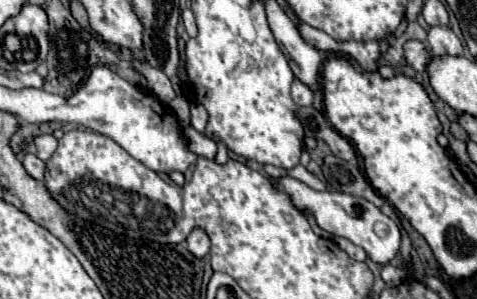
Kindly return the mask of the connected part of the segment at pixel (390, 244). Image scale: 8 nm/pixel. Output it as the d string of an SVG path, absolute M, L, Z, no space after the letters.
M281 178L277 180L277 186L285 192L289 192L293 204L301 208L301 212L313 212L317 224L333 234L333 236L343 236L363 248L367 252L367 258L375 264L387 264L393 258L399 256L399 246L401 246L401 230L399 226L385 216L375 204L367 202L365 198L343 194L343 192L315 192L307 184L295 180L295 178Z

